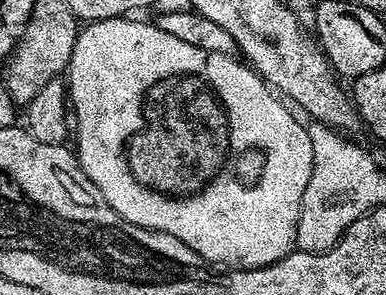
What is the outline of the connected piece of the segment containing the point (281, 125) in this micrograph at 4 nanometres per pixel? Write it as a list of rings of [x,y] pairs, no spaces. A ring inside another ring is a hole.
[[[121,17],[119,19],[97,19],[89,22],[88,27],[79,32],[76,37],[76,44],[74,45],[74,53],[72,60],[68,63],[68,70],[66,72],[66,86],[70,92],[70,103],[74,108],[74,119],[80,122],[80,151],[78,150],[78,158],[80,160],[80,167],[90,177],[90,181],[94,181],[94,185],[102,193],[102,197],[106,197],[106,201],[115,209],[122,218],[130,221],[139,227],[145,227],[151,231],[161,231],[170,237],[178,237],[178,241],[182,241],[190,249],[194,249],[194,253],[198,253],[201,259],[207,261],[212,265],[223,265],[228,269],[243,269],[245,267],[265,267],[271,263],[277,263],[282,257],[286,257],[296,247],[296,230],[298,229],[298,217],[300,216],[300,202],[302,201],[302,193],[306,193],[306,185],[312,176],[312,166],[314,165],[314,149],[312,142],[308,136],[308,127],[305,124],[300,124],[286,108],[285,104],[278,98],[277,92],[269,87],[247,62],[241,61],[239,58],[223,55],[222,53],[214,53],[207,51],[201,47],[188,45],[184,41],[180,41],[176,37],[172,37],[170,33],[163,32],[155,22],[148,21],[148,23],[139,23],[139,18],[136,17]],[[152,187],[192,187],[193,195],[163,195],[160,191],[155,191]]]

